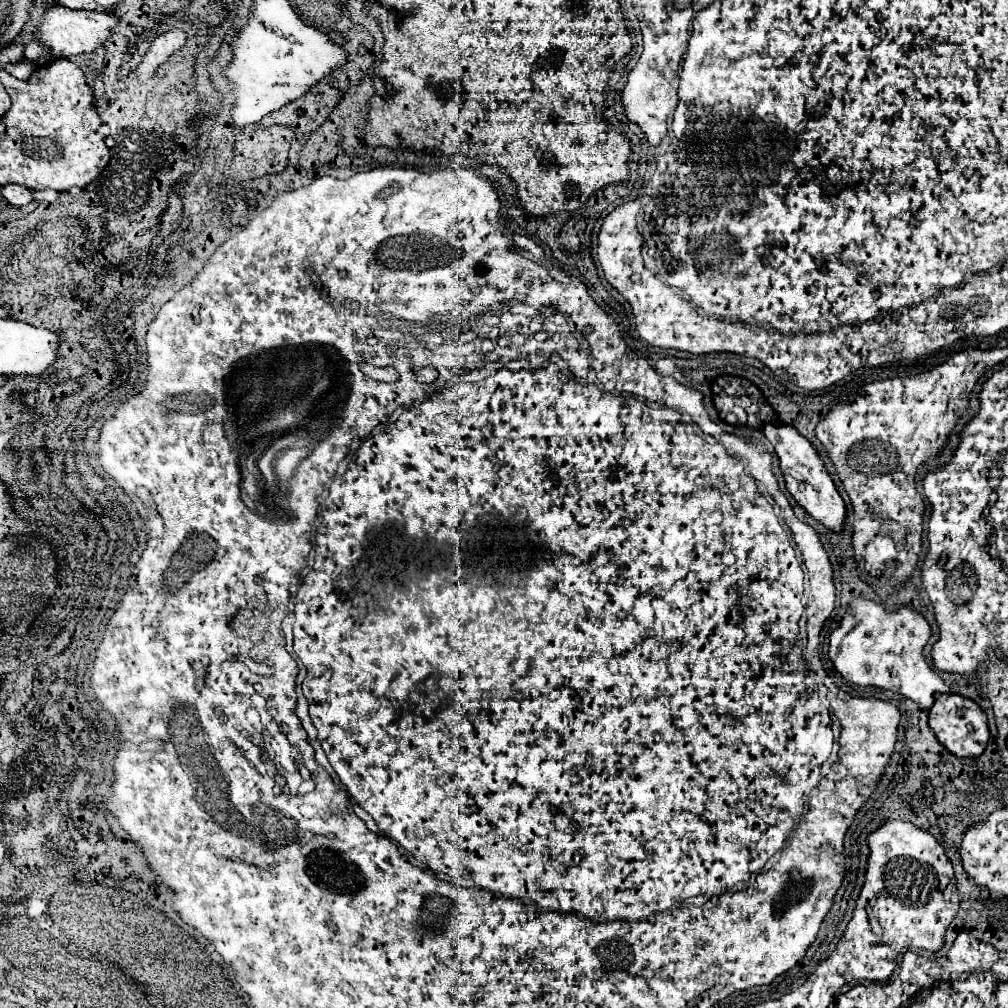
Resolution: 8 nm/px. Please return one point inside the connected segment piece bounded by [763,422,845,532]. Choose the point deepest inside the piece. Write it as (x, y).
(810, 484)

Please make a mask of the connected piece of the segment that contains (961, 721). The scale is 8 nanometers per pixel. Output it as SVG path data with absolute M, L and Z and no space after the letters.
M935 694L935 702L929 710L929 728L935 732L937 740L955 756L979 756L989 740L985 712L973 700L959 694Z

